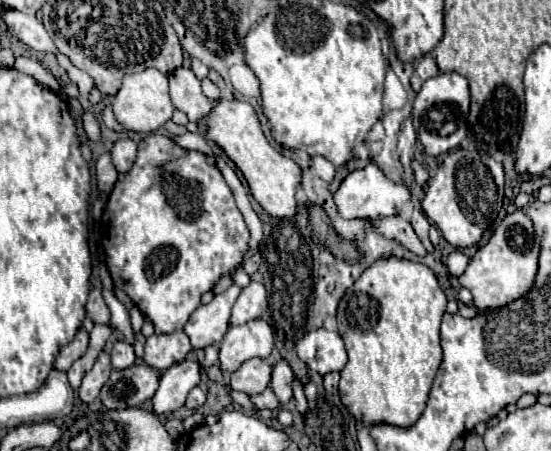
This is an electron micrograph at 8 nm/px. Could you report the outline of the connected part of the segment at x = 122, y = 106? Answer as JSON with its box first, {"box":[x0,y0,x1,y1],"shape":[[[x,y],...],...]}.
{"box":[112,69,174,133],"shape":[[[146,69],[142,73],[124,77],[122,89],[118,91],[116,99],[112,101],[112,109],[114,109],[116,119],[128,131],[152,133],[156,129],[162,129],[166,125],[166,121],[172,119],[172,113],[174,113],[174,105],[168,95],[168,77],[156,69]]]}

